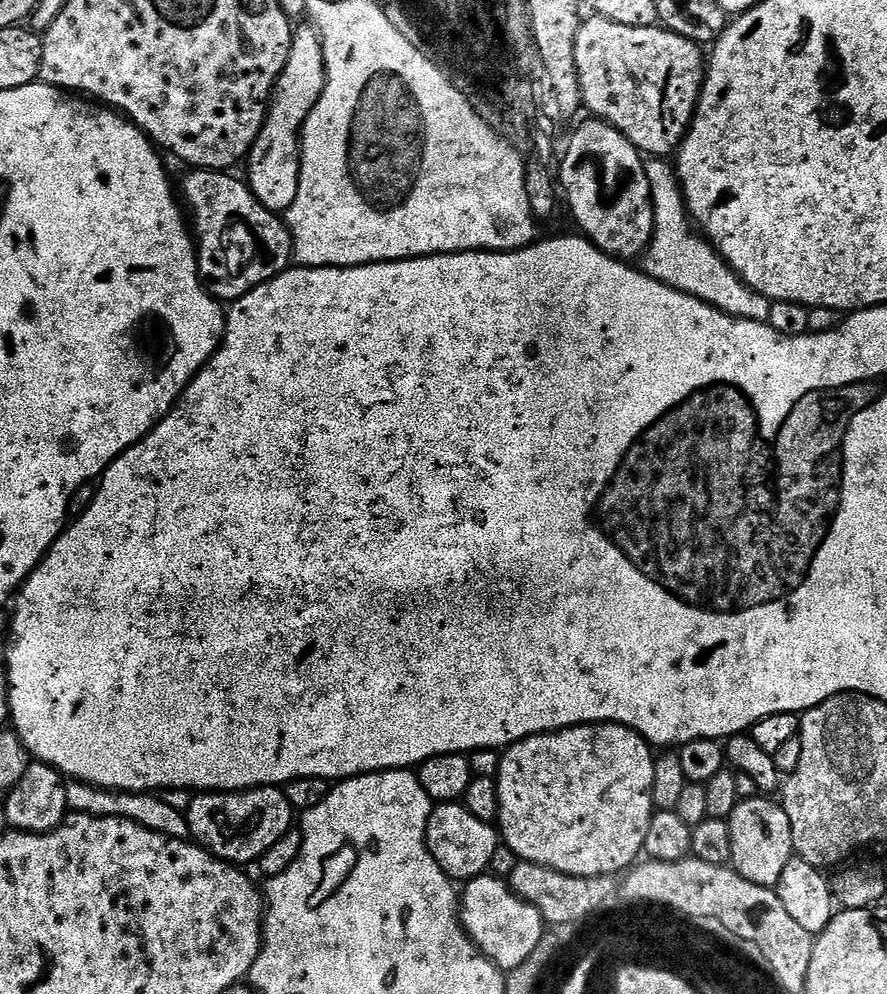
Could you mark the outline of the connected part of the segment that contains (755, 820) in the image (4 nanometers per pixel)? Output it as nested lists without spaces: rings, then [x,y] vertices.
[[[775,799],[741,800],[727,822],[730,826],[731,867],[735,868],[742,878],[746,878],[746,882],[775,889],[778,878],[782,878],[786,862],[790,862],[793,858],[794,849],[790,834],[790,818],[786,818],[784,807],[772,800]]]

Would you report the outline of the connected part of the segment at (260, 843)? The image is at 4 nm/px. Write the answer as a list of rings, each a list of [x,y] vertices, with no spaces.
[[[280,786],[246,788],[242,792],[210,792],[204,790],[193,795],[186,813],[186,819],[189,837],[201,848],[205,848],[209,854],[224,860],[228,864],[248,866],[244,864],[250,863],[251,860],[252,863],[259,861],[260,856],[266,854],[266,850],[270,850],[270,846],[274,846],[274,842],[278,842],[278,838],[282,838],[282,834],[286,834],[292,829],[294,826],[294,810],[286,798],[283,787]]]

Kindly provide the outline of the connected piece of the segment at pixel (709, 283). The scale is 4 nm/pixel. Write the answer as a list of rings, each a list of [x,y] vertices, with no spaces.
[[[652,158],[645,163],[644,169],[650,178],[654,206],[652,241],[642,257],[644,275],[662,282],[668,288],[698,298],[727,316],[767,322],[773,301],[767,300],[744,283],[739,274],[694,227],[688,215],[688,207],[684,205],[684,191],[680,189],[675,167],[667,159]]]

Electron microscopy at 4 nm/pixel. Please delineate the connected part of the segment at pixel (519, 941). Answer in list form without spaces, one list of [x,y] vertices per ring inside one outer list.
[[[485,874],[475,876],[463,885],[462,895],[458,900],[460,906],[460,923],[468,937],[476,943],[486,959],[492,961],[501,972],[513,972],[538,947],[538,942],[546,935],[546,925],[542,914],[530,906],[510,887],[507,879]]]

